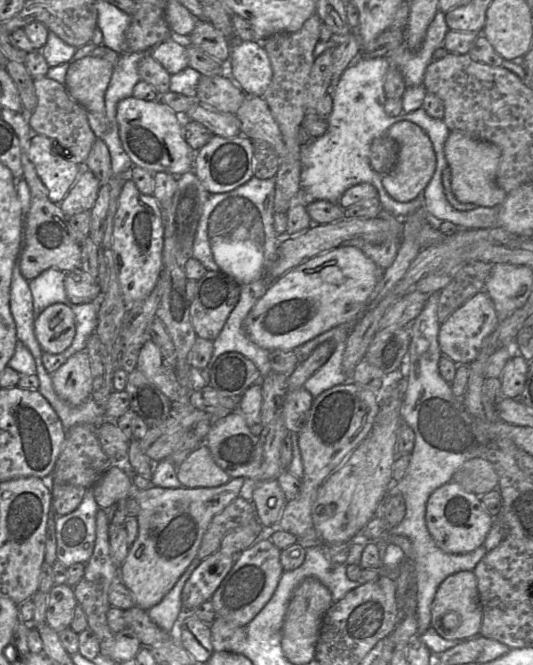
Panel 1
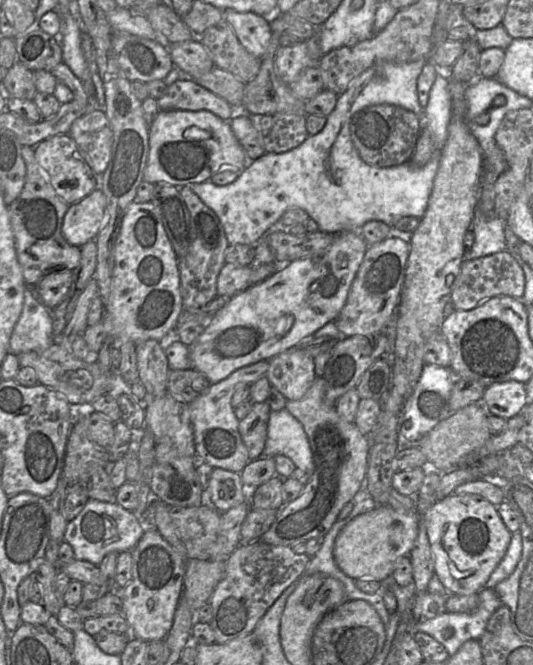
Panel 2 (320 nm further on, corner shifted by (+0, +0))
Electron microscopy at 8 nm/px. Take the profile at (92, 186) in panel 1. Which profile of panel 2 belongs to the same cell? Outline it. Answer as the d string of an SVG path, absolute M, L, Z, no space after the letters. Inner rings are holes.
M99 188L69 205L61 228L64 239L77 247L95 240L105 222L105 208L106 197Z

